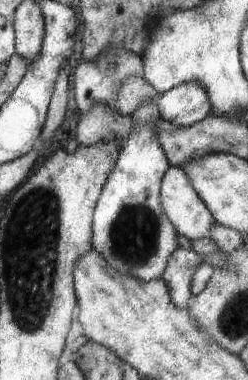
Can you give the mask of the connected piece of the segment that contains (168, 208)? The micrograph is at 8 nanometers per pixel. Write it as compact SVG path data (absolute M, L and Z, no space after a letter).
M183 168L169 169L161 194L166 215L181 234L189 240L212 237L210 232L217 223L216 218Z

